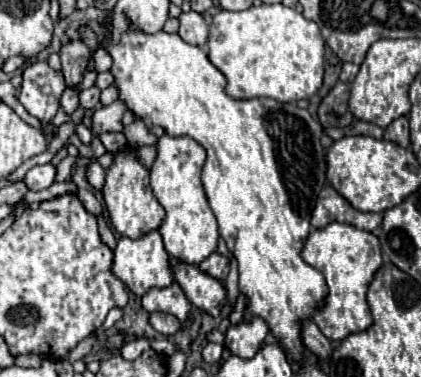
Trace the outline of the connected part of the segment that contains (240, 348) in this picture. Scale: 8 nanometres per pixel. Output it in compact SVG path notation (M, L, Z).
M262 318L242 320L228 328L224 346L230 348L232 354L236 354L236 356L252 358L258 352L258 348L264 344L268 332L270 330L266 326L266 320L262 320Z

